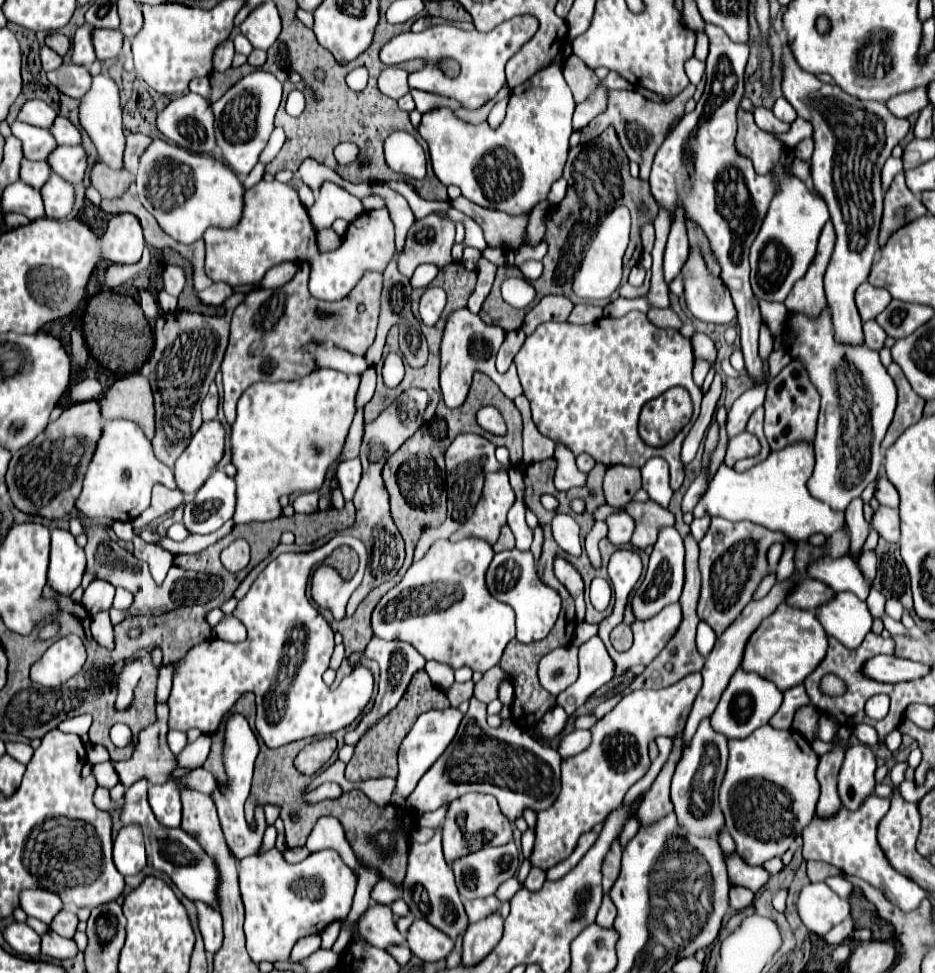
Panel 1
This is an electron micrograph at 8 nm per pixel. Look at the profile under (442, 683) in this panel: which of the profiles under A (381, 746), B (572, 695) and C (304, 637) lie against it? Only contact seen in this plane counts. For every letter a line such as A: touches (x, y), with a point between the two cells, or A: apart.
A: touches (431, 680)
B: apart
C: apart

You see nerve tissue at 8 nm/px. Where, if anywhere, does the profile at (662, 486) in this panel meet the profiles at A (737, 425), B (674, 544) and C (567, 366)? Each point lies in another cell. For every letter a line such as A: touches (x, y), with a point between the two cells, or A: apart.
A: apart
B: apart
C: touches (668, 468)

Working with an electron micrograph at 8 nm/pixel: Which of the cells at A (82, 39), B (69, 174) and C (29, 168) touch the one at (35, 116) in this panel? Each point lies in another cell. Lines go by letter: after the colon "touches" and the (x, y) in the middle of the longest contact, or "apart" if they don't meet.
A: apart
B: apart
C: apart

